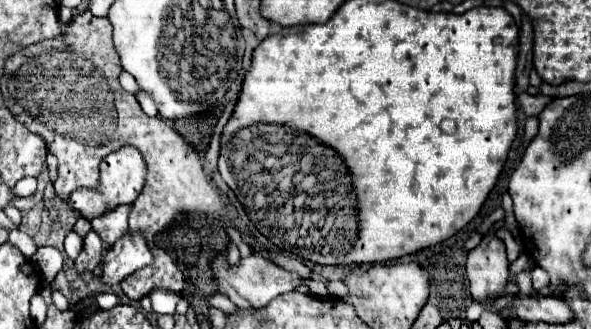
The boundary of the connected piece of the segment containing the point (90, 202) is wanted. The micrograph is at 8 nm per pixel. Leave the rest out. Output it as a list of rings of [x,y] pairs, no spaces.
[[[120,147],[102,159],[100,187],[94,191],[90,191],[90,189],[74,191],[70,195],[70,203],[78,203],[78,211],[86,219],[100,217],[104,213],[104,209],[108,209],[108,207],[114,209],[122,203],[132,203],[144,185],[144,177],[146,177],[146,165],[144,165],[144,157],[140,157],[140,151],[136,147]]]

